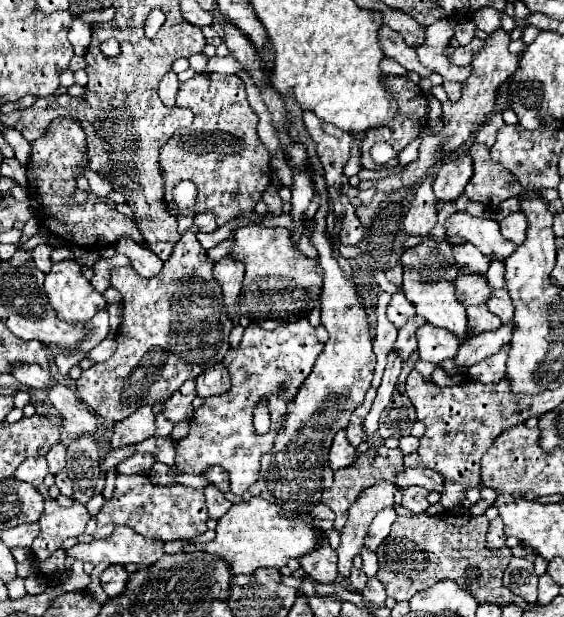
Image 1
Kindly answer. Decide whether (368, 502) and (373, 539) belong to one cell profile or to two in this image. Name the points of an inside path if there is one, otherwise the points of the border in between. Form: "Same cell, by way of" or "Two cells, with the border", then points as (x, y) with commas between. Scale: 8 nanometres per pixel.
Two cells, with the border (364, 547), (365, 536), (367, 536), (369, 526), (373, 523), (375, 516), (383, 508), (395, 506)

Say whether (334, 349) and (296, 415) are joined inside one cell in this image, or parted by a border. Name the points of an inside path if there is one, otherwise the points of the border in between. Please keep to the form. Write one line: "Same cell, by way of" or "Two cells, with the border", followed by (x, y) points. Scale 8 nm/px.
Same cell, by way of (326, 382)

